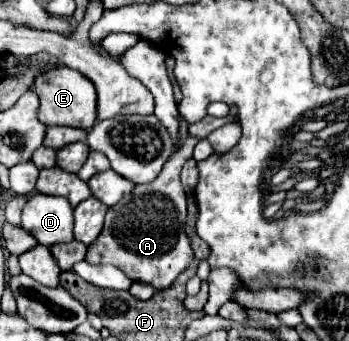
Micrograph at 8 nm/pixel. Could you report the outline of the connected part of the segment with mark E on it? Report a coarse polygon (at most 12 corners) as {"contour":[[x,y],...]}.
{"contour":[[59,65],[35,79],[45,125],[91,129],[97,93]]}

